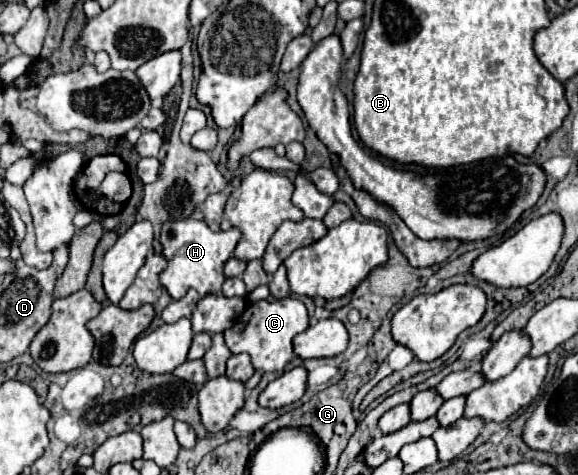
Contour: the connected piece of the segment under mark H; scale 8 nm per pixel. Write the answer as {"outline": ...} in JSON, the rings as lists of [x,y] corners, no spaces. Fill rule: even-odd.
{"outline":[[[169,219],[161,227],[161,245],[163,245],[163,257],[167,259],[165,271],[159,275],[161,285],[169,291],[173,299],[181,299],[189,289],[195,289],[201,297],[207,293],[219,293],[221,285],[225,281],[223,275],[223,265],[227,259],[233,255],[233,249],[237,241],[241,239],[239,229],[229,229],[229,231],[211,231],[205,221],[197,219]]]}

